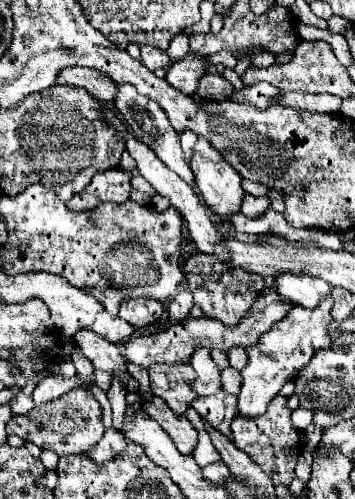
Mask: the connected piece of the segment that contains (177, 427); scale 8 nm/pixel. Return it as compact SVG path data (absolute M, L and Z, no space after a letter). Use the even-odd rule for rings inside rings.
M155 395L151 397L149 403L143 405L143 409L147 409L147 415L155 417L155 421L169 433L169 437L175 441L175 445L181 453L193 453L199 433L193 429L193 425L187 421L187 417L175 415L167 407L167 403Z

